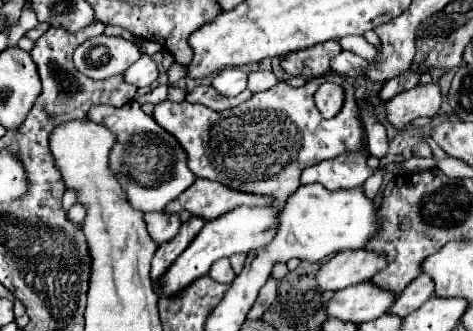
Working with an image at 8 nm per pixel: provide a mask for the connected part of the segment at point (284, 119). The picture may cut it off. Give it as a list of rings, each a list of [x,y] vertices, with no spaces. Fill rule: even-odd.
[[[337,73],[311,79],[299,89],[279,81],[275,87],[255,93],[245,103],[223,113],[187,101],[173,103],[165,99],[155,105],[153,117],[181,141],[189,157],[189,169],[197,177],[219,181],[237,191],[271,195],[277,197],[279,203],[301,185],[299,175],[305,167],[367,147],[365,131],[359,123],[359,109],[355,105],[355,89]],[[325,81],[339,83],[345,89],[343,109],[329,121],[321,119],[313,101],[313,93]]]

